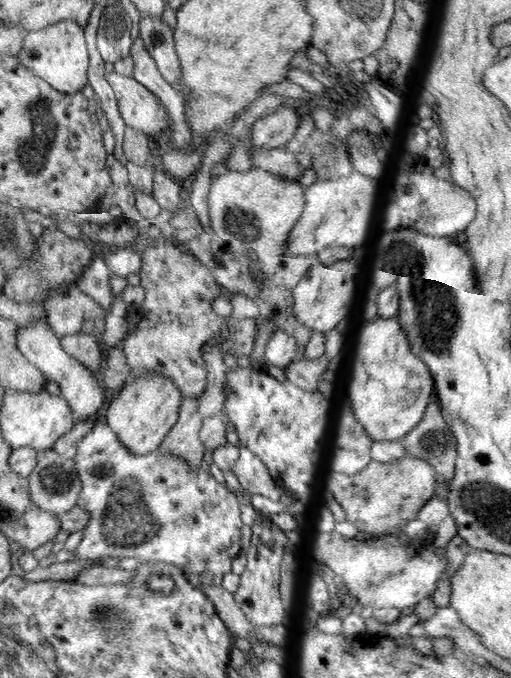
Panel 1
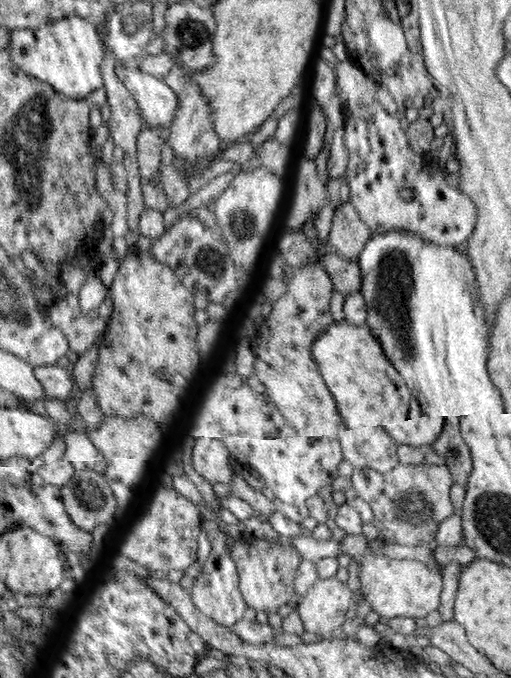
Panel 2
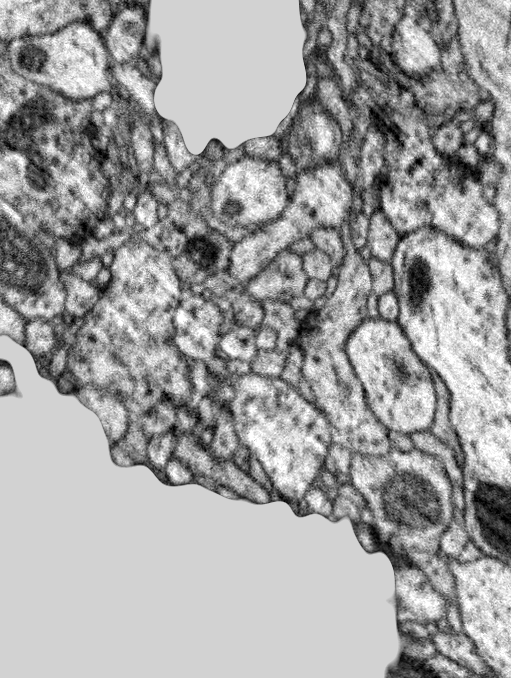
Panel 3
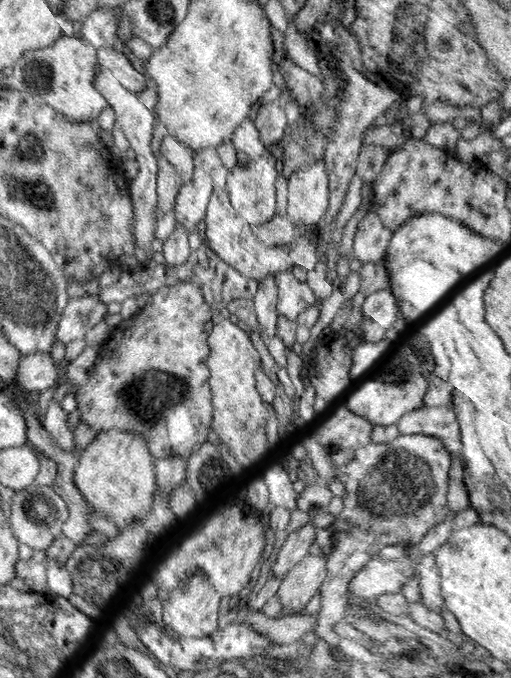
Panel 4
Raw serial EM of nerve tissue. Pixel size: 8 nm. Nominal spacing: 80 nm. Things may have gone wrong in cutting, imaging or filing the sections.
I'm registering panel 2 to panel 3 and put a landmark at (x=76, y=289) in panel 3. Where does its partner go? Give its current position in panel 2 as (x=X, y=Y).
(x=75, y=327)

